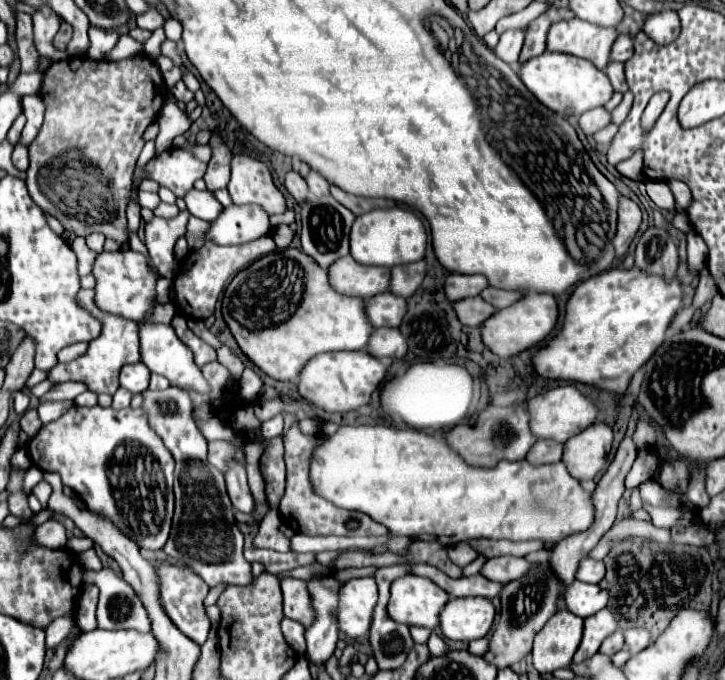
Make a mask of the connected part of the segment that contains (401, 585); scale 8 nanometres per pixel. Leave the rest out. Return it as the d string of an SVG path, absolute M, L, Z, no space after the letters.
M415 574L401 576L391 584L389 616L407 626L437 628L441 608L451 600L445 590L441 590L433 580Z

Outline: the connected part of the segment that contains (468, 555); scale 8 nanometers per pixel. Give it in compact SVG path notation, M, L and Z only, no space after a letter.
M457 544L449 548L449 558L457 564L457 566L467 566L469 562L473 562L477 556L477 552L469 546L469 544Z

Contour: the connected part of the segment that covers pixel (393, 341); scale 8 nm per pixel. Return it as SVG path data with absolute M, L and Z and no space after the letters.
M377 328L371 334L367 350L377 358L381 356L403 358L407 354L407 342L399 328Z

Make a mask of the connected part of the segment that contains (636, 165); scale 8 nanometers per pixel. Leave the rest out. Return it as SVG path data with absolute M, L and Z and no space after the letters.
M641 152L619 162L617 170L631 180L643 180L643 156L641 156Z

